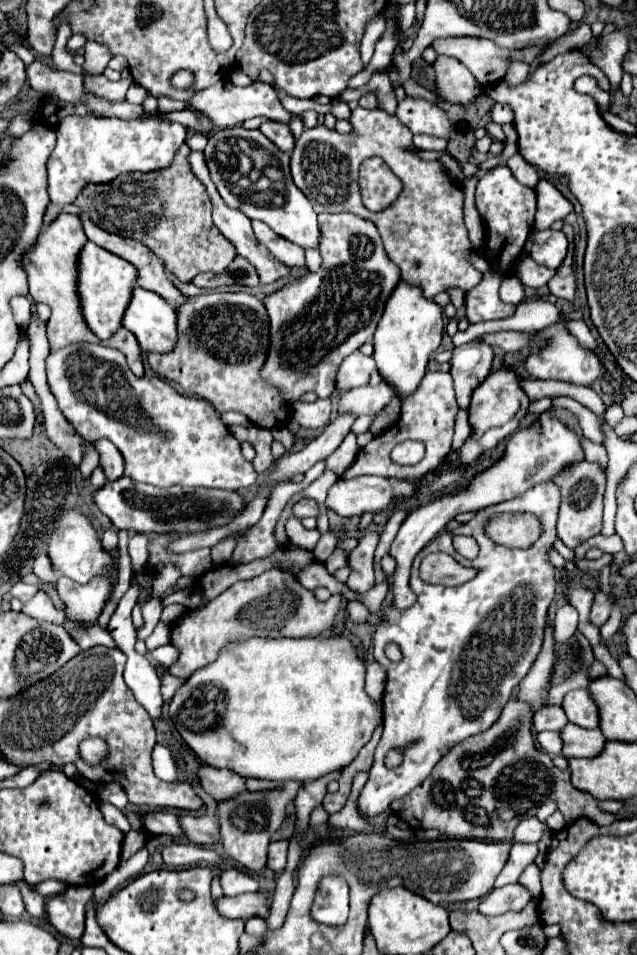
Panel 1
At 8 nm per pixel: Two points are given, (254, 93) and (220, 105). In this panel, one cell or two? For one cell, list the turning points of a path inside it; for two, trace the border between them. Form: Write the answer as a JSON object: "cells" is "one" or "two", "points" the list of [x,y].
{"cells":"one","points":[[236,98]]}

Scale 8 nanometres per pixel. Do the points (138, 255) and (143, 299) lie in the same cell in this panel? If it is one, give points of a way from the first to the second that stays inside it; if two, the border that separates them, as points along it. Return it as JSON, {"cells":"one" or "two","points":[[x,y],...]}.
{"cells":"two","points":[[136,285],[142,289],[158,293],[160,297],[163,297],[163,300],[170,303],[172,307],[177,308]]}

